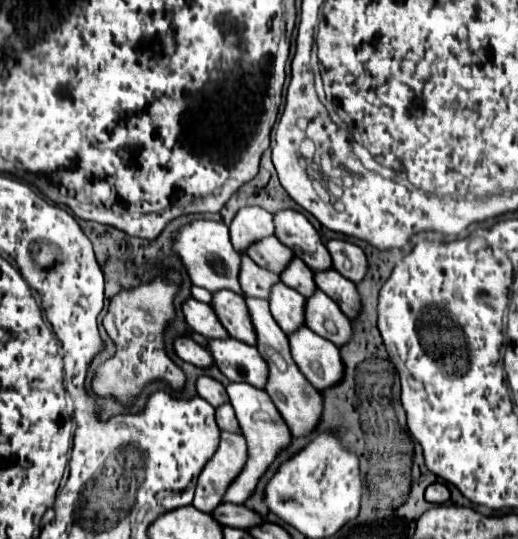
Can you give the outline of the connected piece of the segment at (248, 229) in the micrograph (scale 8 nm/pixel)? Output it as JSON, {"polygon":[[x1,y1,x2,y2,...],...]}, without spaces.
{"polygon":[[254,205,242,207,230,223,230,239,234,249,238,249,238,253,244,253,246,245,266,235,274,235,274,227,272,227,272,213,264,211,262,207]]}

